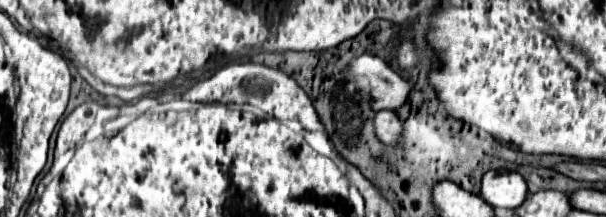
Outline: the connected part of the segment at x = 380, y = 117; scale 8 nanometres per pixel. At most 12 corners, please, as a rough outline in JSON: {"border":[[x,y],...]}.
{"border":[[378,111],[372,119],[378,141],[390,145],[402,125],[394,111]]}

